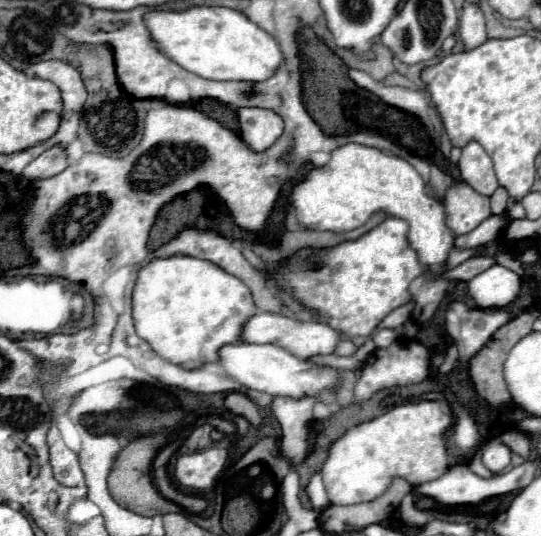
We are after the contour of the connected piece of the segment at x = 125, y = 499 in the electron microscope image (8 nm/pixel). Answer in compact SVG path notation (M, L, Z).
M153 434L153 436L143 436L143 438L137 438L133 440L129 446L125 446L121 450L121 454L117 456L117 462L115 462L115 468L113 472L109 474L109 492L113 494L113 500L127 508L127 510L133 510L135 514L141 514L141 516L155 516L155 514L169 514L169 512L183 512L183 508L175 502L169 502L167 498L163 498L159 494L159 490L153 486L153 480L151 480L151 464L153 464L153 458L157 456L157 452L167 446L169 438L165 434Z

